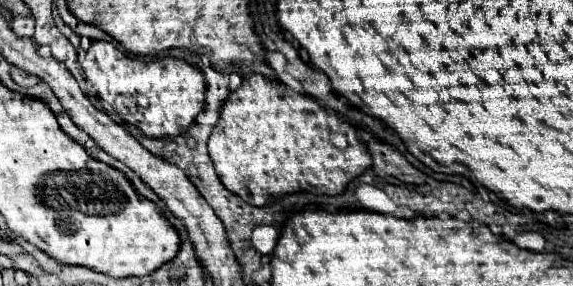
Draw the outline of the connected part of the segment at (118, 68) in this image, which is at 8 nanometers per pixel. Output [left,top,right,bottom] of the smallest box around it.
[83,42,205,138]

